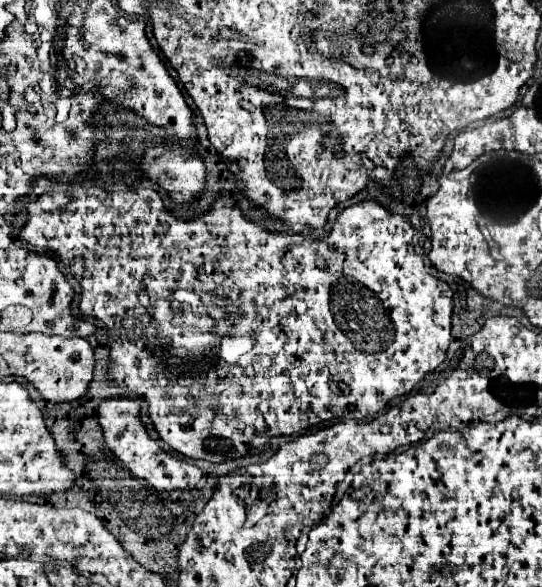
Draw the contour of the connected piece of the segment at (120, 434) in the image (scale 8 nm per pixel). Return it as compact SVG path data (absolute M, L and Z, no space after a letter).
M123 397L123 399L103 401L99 407L99 423L105 435L105 443L113 451L113 455L121 459L135 477L147 479L157 491L163 493L163 491L175 491L175 489L193 489L201 481L203 477L201 469L197 469L189 461L171 457L157 445L157 441L153 441L147 435L139 419L139 403L135 399Z

